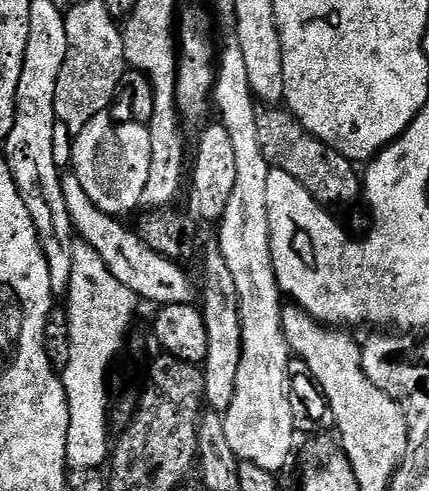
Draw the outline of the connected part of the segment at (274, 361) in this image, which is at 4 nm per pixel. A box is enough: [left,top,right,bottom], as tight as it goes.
[212,41,296,473]

